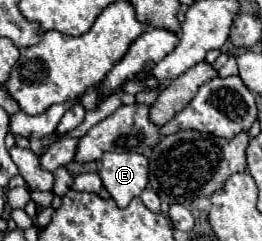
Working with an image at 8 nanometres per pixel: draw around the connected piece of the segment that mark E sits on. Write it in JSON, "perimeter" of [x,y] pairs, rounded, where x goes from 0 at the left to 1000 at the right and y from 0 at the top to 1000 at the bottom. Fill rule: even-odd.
{"perimeter":[[[401,631],[385,656],[378,730],[454,863],[485,863],[485,846],[546,797],[561,722],[569,672],[546,639]]]}

